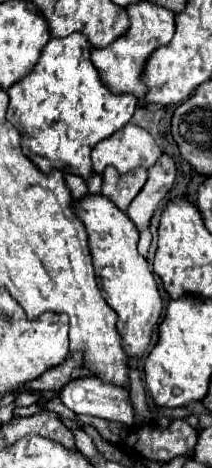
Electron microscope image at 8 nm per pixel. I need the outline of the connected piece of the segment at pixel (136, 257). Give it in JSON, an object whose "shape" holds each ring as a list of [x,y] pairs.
{"shape":[[[87,195],[75,205],[75,211],[89,235],[89,251],[103,299],[117,313],[115,327],[121,335],[121,345],[129,357],[141,357],[151,343],[153,327],[161,317],[163,301],[145,257],[137,253],[139,231],[127,213],[119,211],[115,203],[109,203],[103,195]]]}

